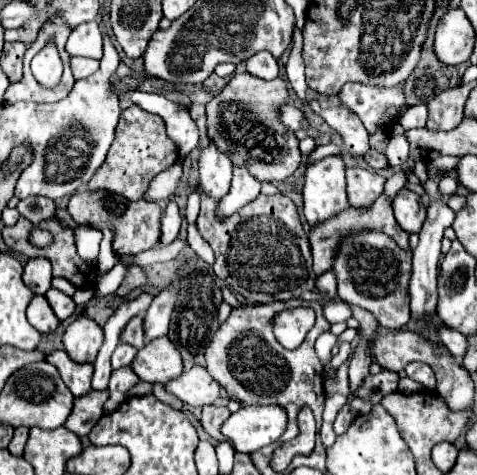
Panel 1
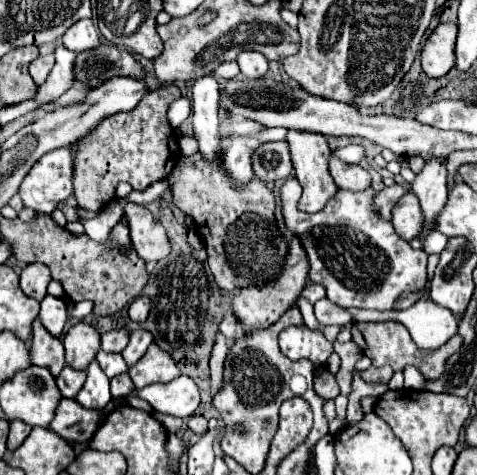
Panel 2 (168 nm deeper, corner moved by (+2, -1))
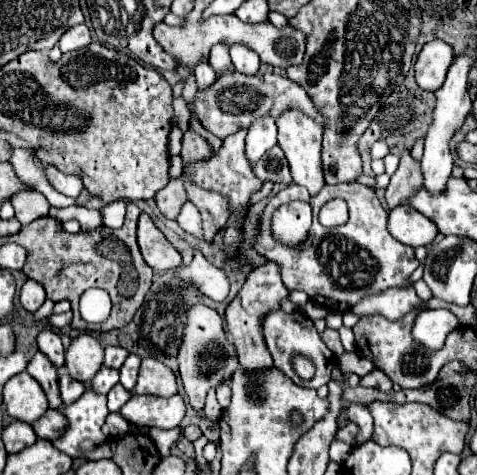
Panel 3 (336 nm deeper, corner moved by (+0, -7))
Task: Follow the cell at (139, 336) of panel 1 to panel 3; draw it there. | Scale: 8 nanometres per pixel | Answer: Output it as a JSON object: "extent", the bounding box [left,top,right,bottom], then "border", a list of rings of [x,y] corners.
{"extent":[104,346,128,368],"border":[[[106,346],[106,358],[104,358],[104,366],[110,368],[120,368],[126,360],[128,352],[126,348],[118,348],[118,346]]]}

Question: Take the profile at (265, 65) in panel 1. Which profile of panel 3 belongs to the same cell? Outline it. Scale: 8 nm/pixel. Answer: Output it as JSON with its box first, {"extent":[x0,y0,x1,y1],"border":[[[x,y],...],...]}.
{"extent":[230,46,260,76],"border":[[[232,46],[230,48],[230,56],[232,56],[232,64],[238,72],[254,76],[260,70],[260,58],[254,50],[246,48],[246,46]]]}

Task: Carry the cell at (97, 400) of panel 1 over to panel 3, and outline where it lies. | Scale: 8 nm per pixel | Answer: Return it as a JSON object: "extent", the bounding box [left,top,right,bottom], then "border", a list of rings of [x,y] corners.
{"extent":[32,408,66,440],"border":[[[50,408],[40,420],[34,422],[32,428],[38,438],[56,440],[58,436],[62,436],[62,432],[66,432],[66,416],[62,416],[62,410]]]}

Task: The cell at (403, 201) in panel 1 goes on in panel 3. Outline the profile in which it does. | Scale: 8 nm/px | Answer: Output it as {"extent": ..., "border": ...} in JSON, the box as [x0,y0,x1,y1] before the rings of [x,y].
{"extent":[388,204,438,248],"border":[[[402,204],[390,212],[388,230],[398,242],[410,248],[428,246],[438,234],[436,224],[408,204]]]}

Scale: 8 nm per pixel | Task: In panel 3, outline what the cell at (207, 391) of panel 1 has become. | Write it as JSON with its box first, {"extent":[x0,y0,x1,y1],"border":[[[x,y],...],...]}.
{"extent":[120,394,186,430],"border":[[[134,394],[120,408],[120,414],[132,424],[158,426],[168,430],[168,428],[176,428],[182,422],[186,414],[186,404],[180,394],[174,394],[170,398]]]}

